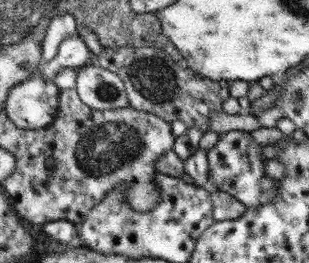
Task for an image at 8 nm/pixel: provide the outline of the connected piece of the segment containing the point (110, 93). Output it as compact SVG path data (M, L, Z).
M88 64L76 69L73 88L78 99L92 110L105 111L128 106L126 91L118 75L99 66Z

